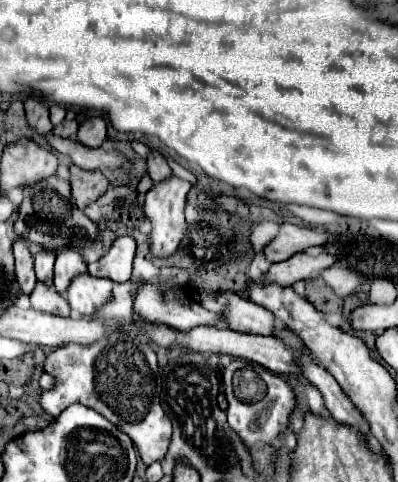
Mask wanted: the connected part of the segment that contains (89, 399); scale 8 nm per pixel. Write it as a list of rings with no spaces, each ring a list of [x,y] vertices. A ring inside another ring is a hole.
[[[112,332],[90,346],[60,346],[46,356],[44,368],[56,378],[56,386],[42,392],[40,398],[40,404],[48,414],[56,418],[70,404],[84,404],[128,434],[146,466],[164,458],[172,436],[172,424],[160,406],[162,388],[156,354],[150,350],[150,342],[144,340],[144,336]]]

